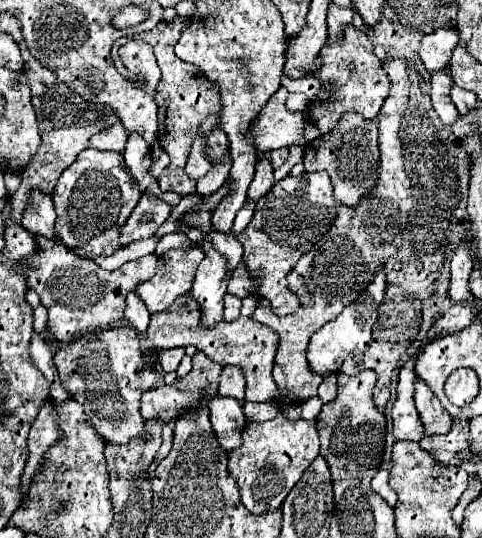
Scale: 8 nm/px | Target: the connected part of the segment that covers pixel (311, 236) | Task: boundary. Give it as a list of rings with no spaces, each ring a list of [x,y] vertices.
[[[301,173],[297,177],[287,175],[257,201],[249,227],[237,235],[237,239],[245,247],[243,263],[257,281],[255,295],[269,299],[275,315],[289,315],[299,307],[297,297],[287,287],[287,273],[297,265],[299,257],[319,241],[319,235],[329,231],[335,215],[337,201],[327,173]]]

